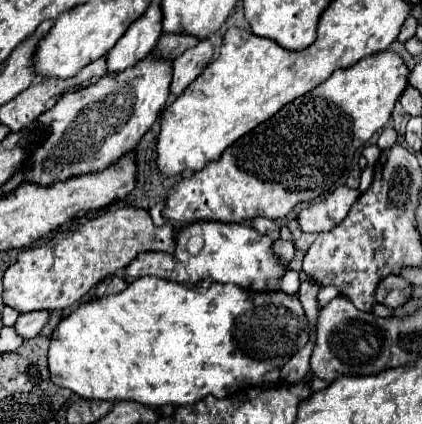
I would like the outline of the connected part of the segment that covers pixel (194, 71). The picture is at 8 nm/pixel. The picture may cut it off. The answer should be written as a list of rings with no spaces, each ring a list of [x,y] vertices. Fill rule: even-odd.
[[[200,40],[194,48],[186,50],[184,54],[180,54],[178,58],[172,60],[174,66],[174,80],[170,86],[170,92],[180,96],[190,82],[194,82],[194,78],[198,78],[198,74],[212,62],[214,58],[214,46],[210,40]]]

